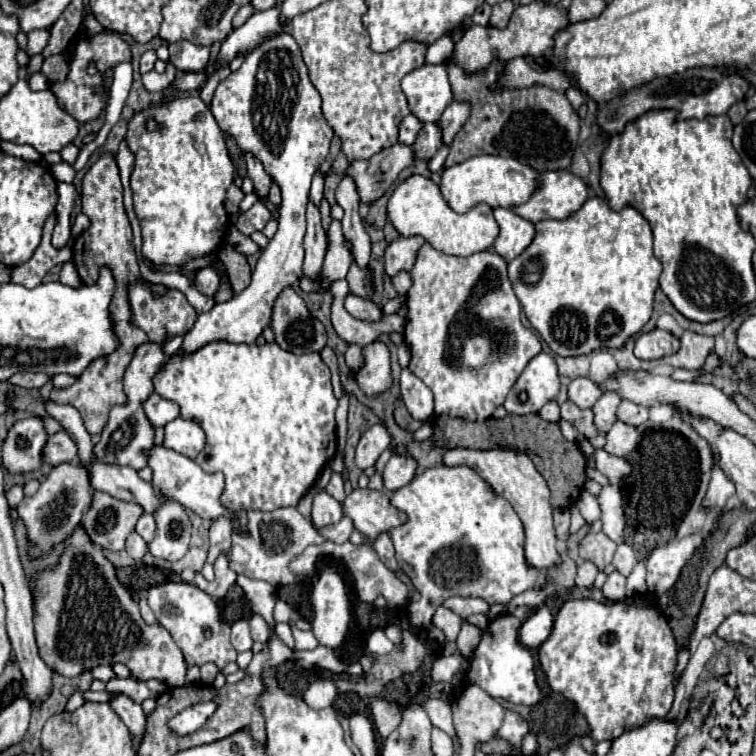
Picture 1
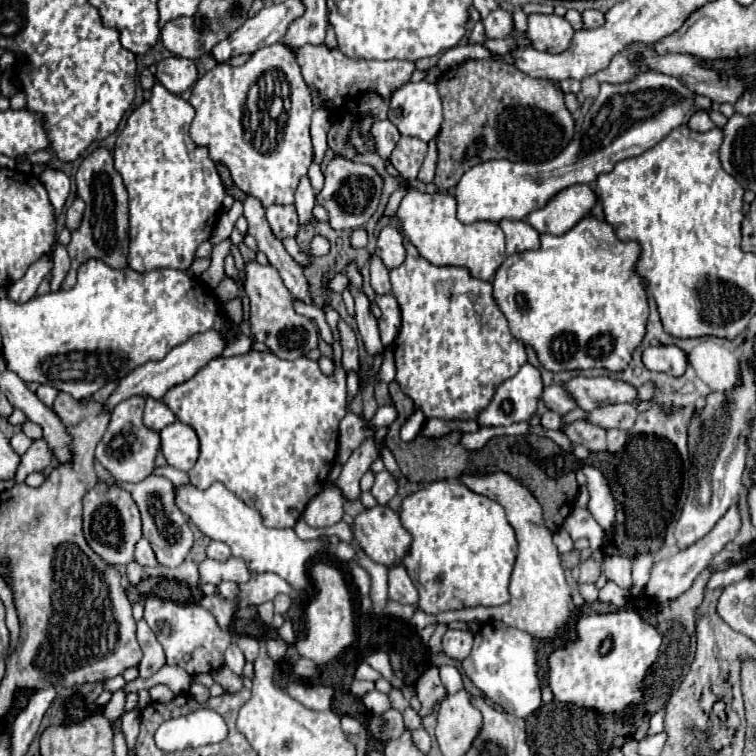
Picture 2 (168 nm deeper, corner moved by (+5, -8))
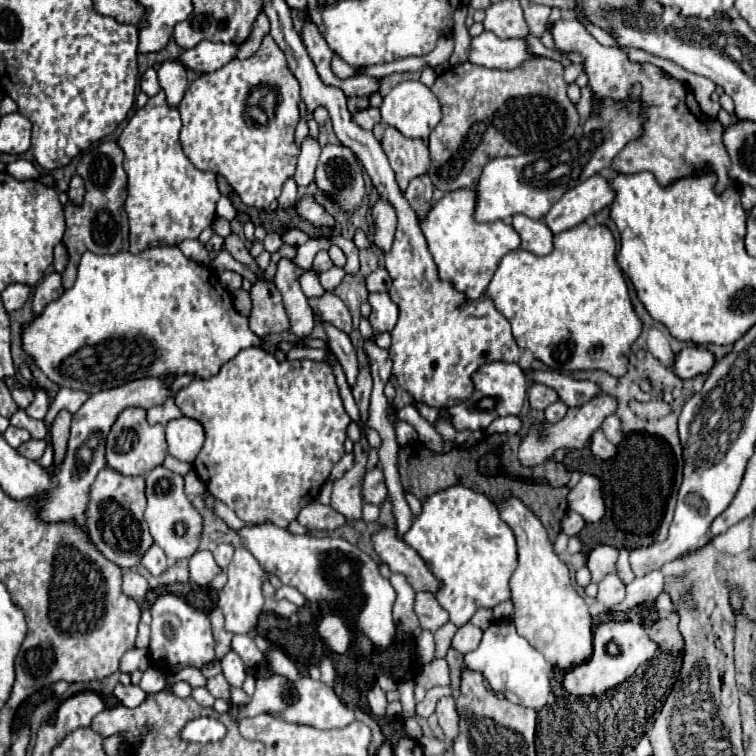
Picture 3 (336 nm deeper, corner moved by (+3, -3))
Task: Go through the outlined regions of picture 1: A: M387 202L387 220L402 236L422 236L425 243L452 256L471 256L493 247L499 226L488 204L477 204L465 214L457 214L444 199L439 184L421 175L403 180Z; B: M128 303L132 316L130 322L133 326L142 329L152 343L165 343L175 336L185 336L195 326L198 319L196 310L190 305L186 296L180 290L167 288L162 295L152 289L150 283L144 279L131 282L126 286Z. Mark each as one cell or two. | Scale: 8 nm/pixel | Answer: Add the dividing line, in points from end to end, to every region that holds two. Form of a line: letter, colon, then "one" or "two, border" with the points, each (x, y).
A: one
B: one

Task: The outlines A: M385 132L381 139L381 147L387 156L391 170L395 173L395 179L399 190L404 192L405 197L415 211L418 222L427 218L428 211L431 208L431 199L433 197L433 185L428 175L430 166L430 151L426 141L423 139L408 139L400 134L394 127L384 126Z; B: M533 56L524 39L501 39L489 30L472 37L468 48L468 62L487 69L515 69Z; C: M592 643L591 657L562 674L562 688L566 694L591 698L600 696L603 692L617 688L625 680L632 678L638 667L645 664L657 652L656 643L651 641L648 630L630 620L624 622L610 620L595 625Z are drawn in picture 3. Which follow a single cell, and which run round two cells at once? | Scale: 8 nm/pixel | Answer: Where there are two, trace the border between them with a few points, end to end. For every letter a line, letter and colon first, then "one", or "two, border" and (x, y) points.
A: two, border (427, 174), (416, 176), (406, 186), (404, 191)
B: one
C: one

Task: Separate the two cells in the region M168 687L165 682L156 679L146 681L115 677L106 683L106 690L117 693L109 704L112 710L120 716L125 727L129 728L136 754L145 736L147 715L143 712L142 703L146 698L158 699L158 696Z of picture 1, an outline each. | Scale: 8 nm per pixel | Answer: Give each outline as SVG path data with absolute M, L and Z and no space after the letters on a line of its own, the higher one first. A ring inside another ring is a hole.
M121 677L112 678L107 681L106 690L115 693L122 693L129 696L137 704L141 704L146 698L156 698L162 694L168 685L162 680L137 680L137 678L125 679Z
M117 693L109 702L112 710L120 716L125 727L129 728L130 734L133 736L133 747L137 754L141 746L143 736L145 736L145 724L147 715L143 712L141 704L137 704L131 700L126 694Z

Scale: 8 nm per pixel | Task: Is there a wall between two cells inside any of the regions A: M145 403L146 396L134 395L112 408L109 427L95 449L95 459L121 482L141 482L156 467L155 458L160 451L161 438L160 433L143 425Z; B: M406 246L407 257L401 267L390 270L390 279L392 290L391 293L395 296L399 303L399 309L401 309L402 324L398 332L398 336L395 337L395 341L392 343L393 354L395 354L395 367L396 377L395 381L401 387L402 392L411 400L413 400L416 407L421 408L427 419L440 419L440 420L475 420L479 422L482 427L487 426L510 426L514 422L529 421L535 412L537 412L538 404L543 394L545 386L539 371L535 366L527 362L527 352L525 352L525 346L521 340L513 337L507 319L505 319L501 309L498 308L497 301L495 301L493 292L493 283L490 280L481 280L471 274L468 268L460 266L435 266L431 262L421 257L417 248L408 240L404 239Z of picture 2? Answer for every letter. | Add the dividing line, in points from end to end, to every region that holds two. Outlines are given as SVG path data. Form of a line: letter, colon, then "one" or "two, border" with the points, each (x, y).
A: one
B: two, border (526, 363), (496, 388), (490, 402), (476, 421)

